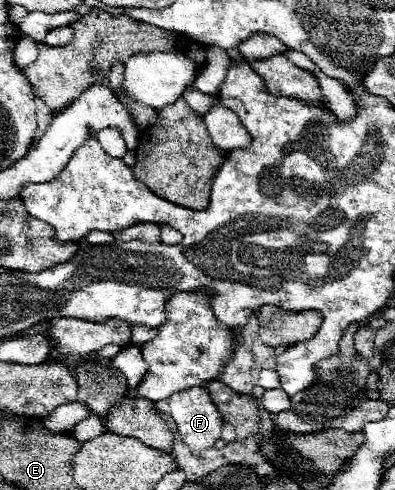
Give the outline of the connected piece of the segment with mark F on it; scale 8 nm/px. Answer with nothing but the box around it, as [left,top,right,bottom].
[169,387,223,451]

